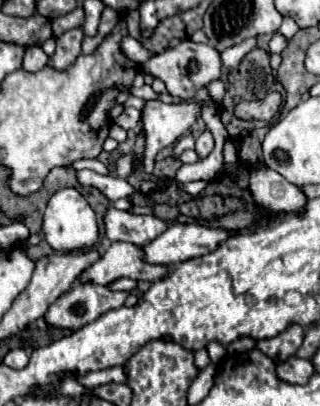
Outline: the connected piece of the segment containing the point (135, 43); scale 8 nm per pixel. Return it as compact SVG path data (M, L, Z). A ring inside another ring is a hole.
M127 36L123 42L121 42L121 50L125 52L125 56L129 56L131 60L135 60L137 64L145 64L151 56L155 56L151 50L147 50L139 40Z

